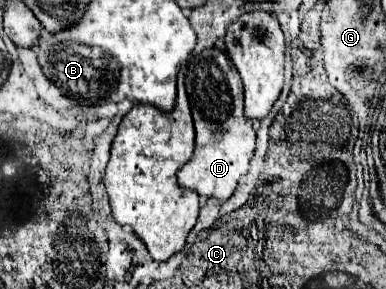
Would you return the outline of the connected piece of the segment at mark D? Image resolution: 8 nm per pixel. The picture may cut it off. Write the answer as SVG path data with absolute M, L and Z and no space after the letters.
M212 47L192 57L186 73L186 91L194 117L196 149L190 163L178 171L178 185L196 191L202 199L228 201L234 195L240 177L250 169L256 141L254 127L244 117L242 79L234 63L230 63L230 57Z

